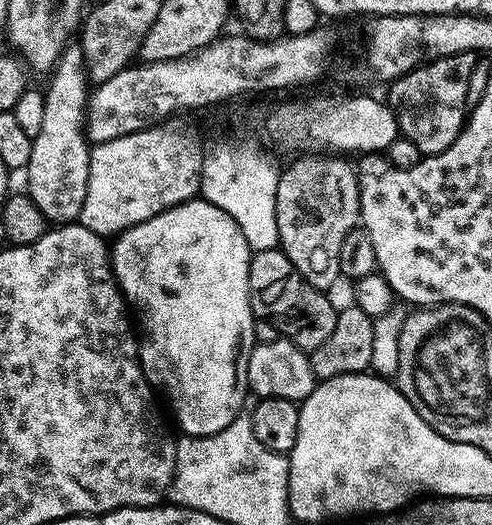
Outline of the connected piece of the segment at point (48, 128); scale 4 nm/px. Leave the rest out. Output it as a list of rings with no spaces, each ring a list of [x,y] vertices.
[[[78,43],[67,45],[60,59],[54,64],[49,74],[50,86],[45,86],[46,106],[44,120],[40,127],[40,135],[34,137],[32,143],[32,159],[28,159],[24,176],[26,176],[25,192],[30,194],[32,203],[44,211],[47,222],[61,227],[78,221],[80,211],[84,207],[84,195],[88,195],[88,167],[90,166],[91,142],[86,140],[86,99],[90,95],[91,86],[86,75],[86,60],[82,54],[82,46]]]

